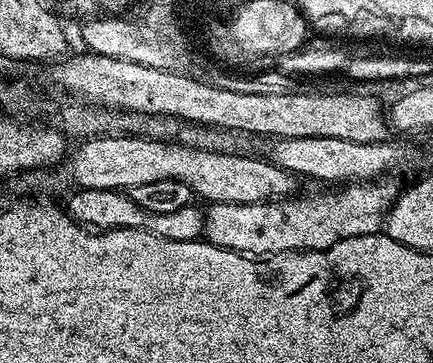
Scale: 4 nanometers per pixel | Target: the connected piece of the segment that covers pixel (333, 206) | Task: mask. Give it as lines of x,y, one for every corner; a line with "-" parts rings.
391,175
377,176
375,180
349,182
343,186
333,187
321,196
293,195
283,200
267,200
265,204
208,204
204,212
203,239
219,248
228,248
253,258
277,256
280,252
313,252
326,250
334,242
346,238
358,238
366,234
377,234
385,227
388,211
400,195
401,185
392,181

